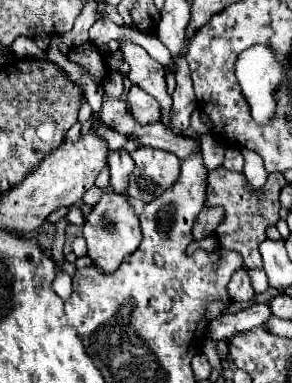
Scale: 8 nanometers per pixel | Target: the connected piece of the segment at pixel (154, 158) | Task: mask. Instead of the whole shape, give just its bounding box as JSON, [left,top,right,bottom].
[128,148,180,204]

